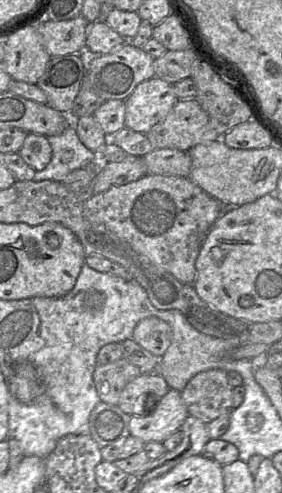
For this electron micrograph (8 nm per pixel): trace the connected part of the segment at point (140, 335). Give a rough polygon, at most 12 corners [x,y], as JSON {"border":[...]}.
{"border":[[157,318],[142,319],[132,340],[160,359],[172,330]]}

